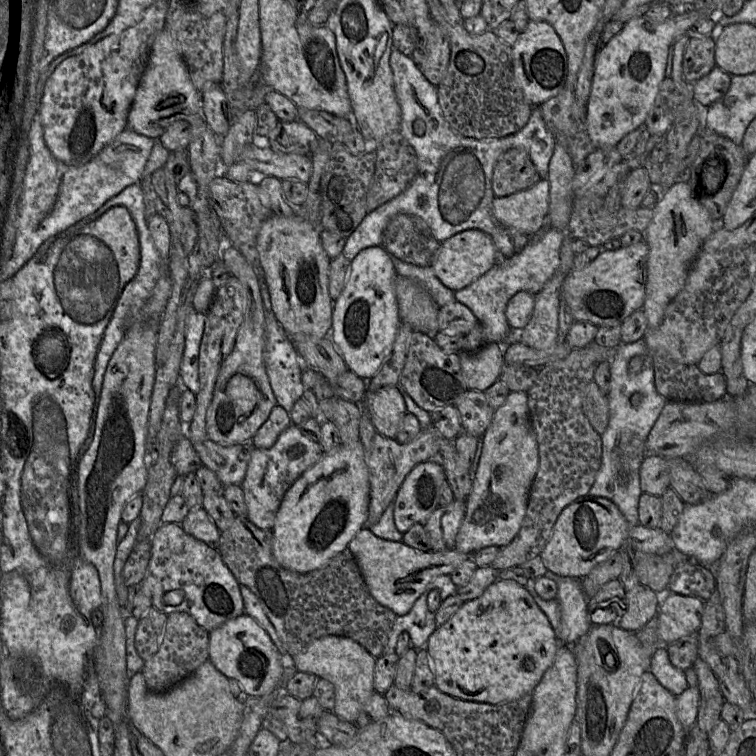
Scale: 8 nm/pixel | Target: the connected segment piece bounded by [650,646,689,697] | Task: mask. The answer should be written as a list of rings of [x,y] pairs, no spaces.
[[[664,646],[654,651],[651,657],[650,671],[659,683],[676,697],[689,687],[684,670],[675,668],[671,664]]]

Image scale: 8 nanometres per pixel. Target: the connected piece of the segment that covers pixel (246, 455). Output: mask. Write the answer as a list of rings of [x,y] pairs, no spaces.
[[[187,437],[203,465],[211,469],[224,485],[239,485],[245,478],[251,451],[256,448],[252,443],[221,445],[211,439],[194,441]]]

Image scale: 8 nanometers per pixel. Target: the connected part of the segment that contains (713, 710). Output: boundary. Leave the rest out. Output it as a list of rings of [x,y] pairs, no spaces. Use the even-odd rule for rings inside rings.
[[[698,657],[692,665],[696,676],[699,680],[699,692],[700,692],[700,702],[698,707],[698,715],[696,720],[696,725],[709,735],[710,743],[710,734],[713,730],[713,727],[720,719],[722,706],[725,702],[725,699],[721,693],[718,679],[714,673],[709,668],[708,664],[700,657]]]

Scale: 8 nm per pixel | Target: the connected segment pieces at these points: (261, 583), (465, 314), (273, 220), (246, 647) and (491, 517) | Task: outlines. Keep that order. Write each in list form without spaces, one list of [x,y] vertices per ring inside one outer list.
[[[236,515],[232,524],[220,532],[217,551],[239,584],[247,586],[257,596],[285,652],[291,656],[313,640],[327,635],[349,637],[375,658],[384,654],[389,633],[398,615],[378,603],[370,594],[357,561],[348,548],[336,554],[322,567],[307,573],[298,573],[280,565],[273,556],[270,530],[261,529],[247,518]]]
[[[457,300],[439,308],[439,328],[449,335],[467,335],[479,323],[474,313]]]
[[[273,213],[263,223],[258,233],[257,250],[270,295],[272,312],[292,341],[330,335],[334,305],[328,288],[330,259],[322,247],[320,234],[314,226],[299,215],[284,217]]]
[[[246,613],[209,632],[208,659],[228,679],[237,680],[246,696],[275,696],[282,686],[282,654],[267,631]]]
[[[527,392],[508,394],[504,404],[494,410],[491,423],[480,437],[480,441],[482,443],[480,460],[472,478],[465,515],[454,545],[457,551],[467,555],[472,555],[487,546],[505,547],[517,535],[525,517],[530,488],[539,468],[539,449],[536,434],[530,424]]]

